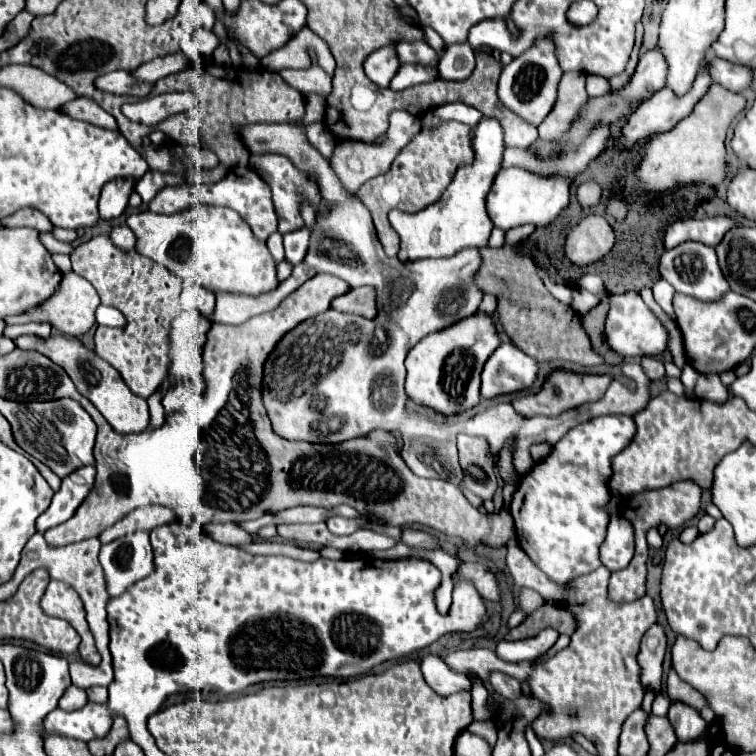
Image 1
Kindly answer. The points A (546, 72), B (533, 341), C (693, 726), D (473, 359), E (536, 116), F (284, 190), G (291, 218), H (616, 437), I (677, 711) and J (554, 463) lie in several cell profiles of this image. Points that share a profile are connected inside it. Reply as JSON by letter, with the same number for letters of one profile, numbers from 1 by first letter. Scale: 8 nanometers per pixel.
{"A":1,"B":2,"C":3,"D":4,"E":1,"F":5,"G":5,"H":6,"I":3,"J":6}

